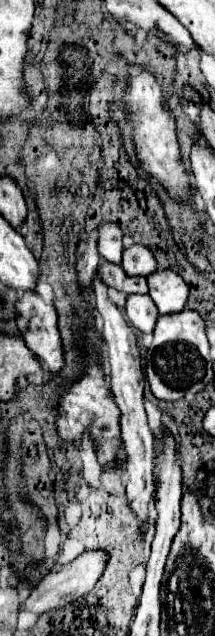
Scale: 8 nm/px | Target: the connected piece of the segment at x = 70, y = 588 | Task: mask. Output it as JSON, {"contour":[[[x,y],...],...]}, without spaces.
{"contour":[[[87,551],[87,553],[81,553],[77,559],[73,559],[71,563],[67,563],[61,571],[57,573],[47,573],[35,587],[33,591],[29,593],[29,597],[21,603],[21,611],[31,611],[35,615],[43,615],[47,611],[53,611],[53,609],[63,609],[65,605],[77,601],[79,597],[83,597],[85,593],[89,593],[95,583],[99,581],[99,577],[103,575],[103,569],[105,569],[105,563],[107,563],[107,553],[103,551]]]}

